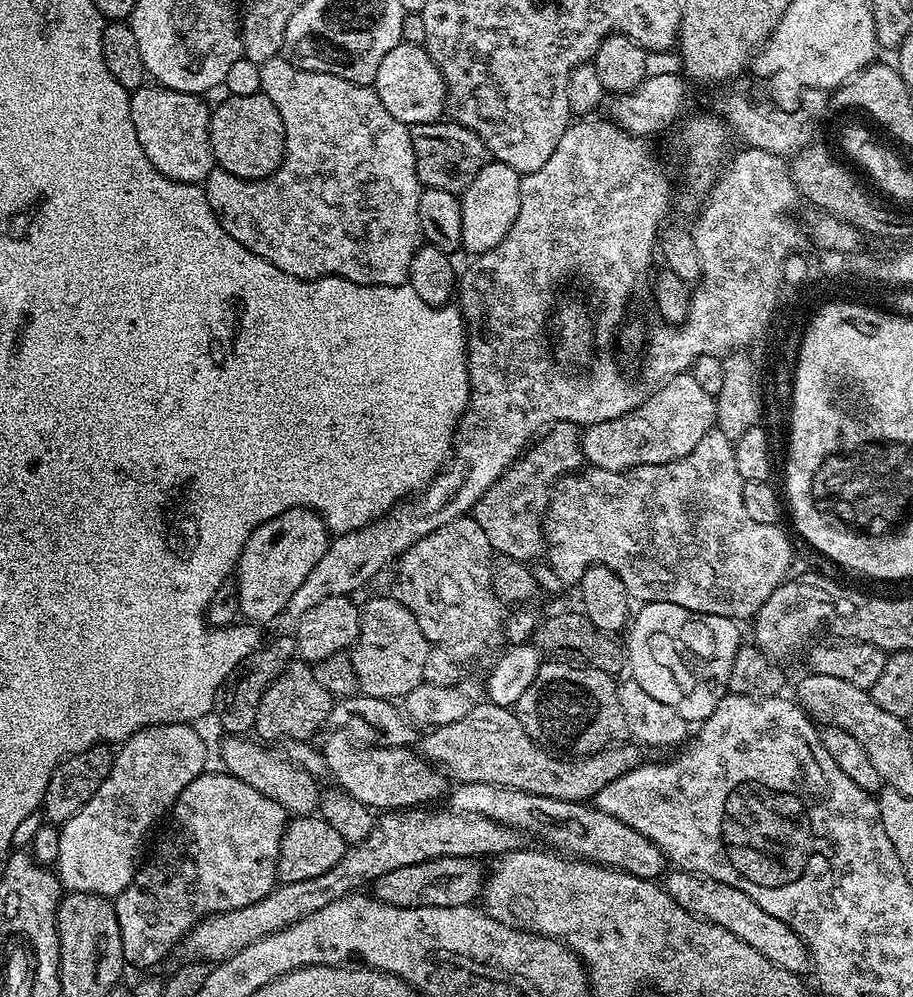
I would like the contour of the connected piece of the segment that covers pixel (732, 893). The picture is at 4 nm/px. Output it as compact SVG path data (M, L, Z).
M683 870L670 872L663 877L662 887L668 893L668 897L678 906L685 908L691 916L698 916L702 920L722 926L730 934L742 938L742 942L754 946L758 954L762 954L782 970L790 970L797 974L804 974L807 968L809 971L808 948L799 934L790 930L790 926L786 926L778 918L774 918L774 914L766 914L766 910L762 910L762 906L758 906L754 898L742 894L742 890L734 890L734 886L726 886L726 882L718 882L709 876L698 876Z

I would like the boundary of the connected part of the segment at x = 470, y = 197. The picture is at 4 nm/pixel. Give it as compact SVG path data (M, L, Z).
M492 160L478 170L478 178L470 182L470 186L460 196L462 210L462 248L463 251L479 254L486 250L494 250L506 234L510 234L510 226L514 226L514 218L518 218L520 205L521 173L515 172L500 160Z

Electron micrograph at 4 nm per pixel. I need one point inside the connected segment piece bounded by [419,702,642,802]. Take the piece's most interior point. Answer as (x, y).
(488, 746)

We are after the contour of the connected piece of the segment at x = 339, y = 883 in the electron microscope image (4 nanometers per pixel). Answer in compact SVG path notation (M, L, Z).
M417 806L403 810L388 810L373 823L370 834L362 842L349 845L330 870L317 878L277 885L266 898L234 911L206 916L188 932L182 949L192 960L219 962L231 957L238 950L248 947L264 936L276 933L302 918L309 917L323 906L338 898L371 885L373 880L398 870L398 866L414 866L418 862L437 860L443 856L474 856L498 858L503 852L515 852L521 847L522 836L515 828L500 824L478 814L465 812L431 812L431 807Z

